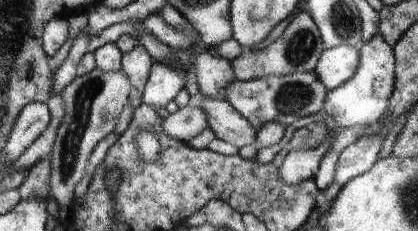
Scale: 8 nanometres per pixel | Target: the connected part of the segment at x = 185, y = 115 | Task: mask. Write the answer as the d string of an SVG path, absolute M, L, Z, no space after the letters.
M192 102L163 119L163 130L177 140L189 142L209 127L202 105Z

